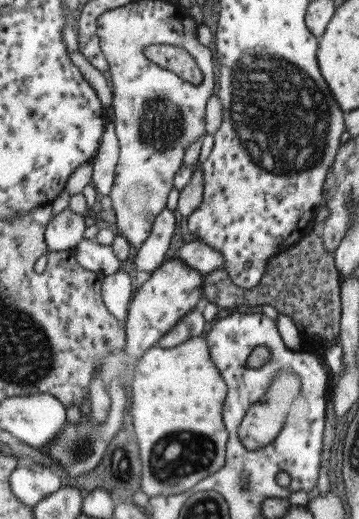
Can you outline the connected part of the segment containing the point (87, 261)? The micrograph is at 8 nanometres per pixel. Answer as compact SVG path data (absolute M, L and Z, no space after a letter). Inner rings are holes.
M93 239L80 240L74 252L76 260L86 270L102 271L105 275L112 275L122 268L122 261L114 254L112 246L98 244Z

